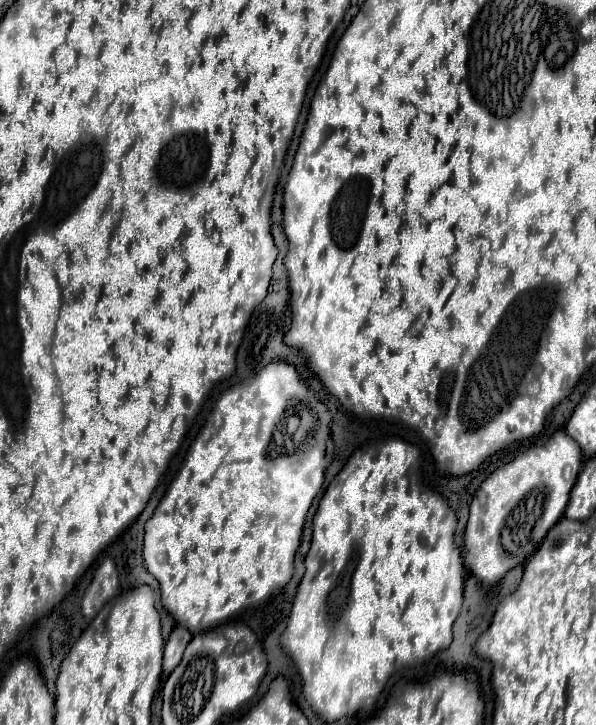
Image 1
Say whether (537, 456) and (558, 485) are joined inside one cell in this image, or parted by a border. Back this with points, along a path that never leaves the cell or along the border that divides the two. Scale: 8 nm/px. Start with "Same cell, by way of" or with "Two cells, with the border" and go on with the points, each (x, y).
Same cell, by way of (552, 464)

